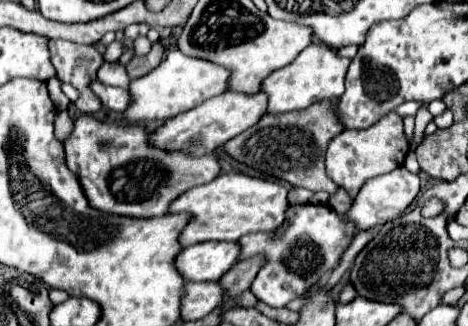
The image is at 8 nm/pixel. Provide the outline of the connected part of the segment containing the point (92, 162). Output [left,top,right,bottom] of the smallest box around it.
[62,115,222,219]

